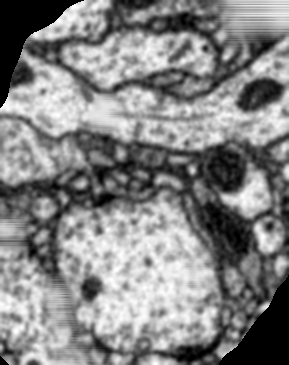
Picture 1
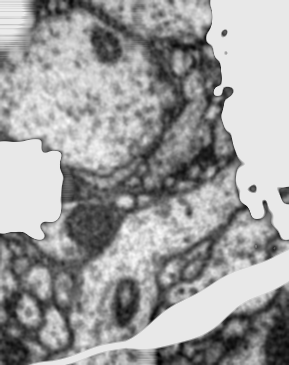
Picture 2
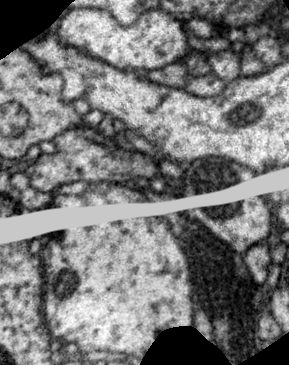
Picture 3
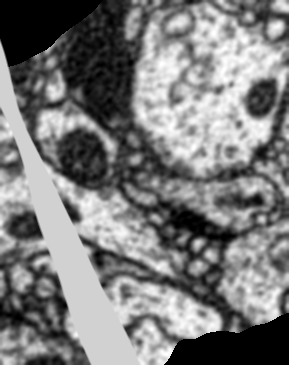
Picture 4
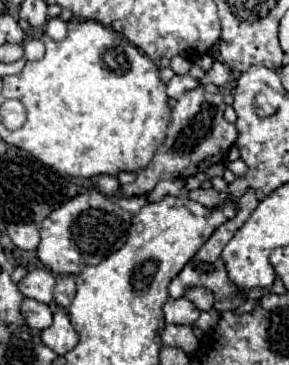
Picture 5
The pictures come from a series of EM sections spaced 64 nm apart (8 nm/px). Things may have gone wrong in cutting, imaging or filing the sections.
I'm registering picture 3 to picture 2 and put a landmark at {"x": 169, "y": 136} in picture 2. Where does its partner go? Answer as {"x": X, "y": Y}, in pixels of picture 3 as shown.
{"x": 95, "y": 174}

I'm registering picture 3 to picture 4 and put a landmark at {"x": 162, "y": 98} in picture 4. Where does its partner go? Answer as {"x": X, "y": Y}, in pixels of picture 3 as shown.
{"x": 157, "y": 263}

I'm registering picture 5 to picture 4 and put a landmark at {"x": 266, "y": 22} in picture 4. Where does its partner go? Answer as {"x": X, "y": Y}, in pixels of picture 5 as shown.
{"x": 46, "y": 36}

